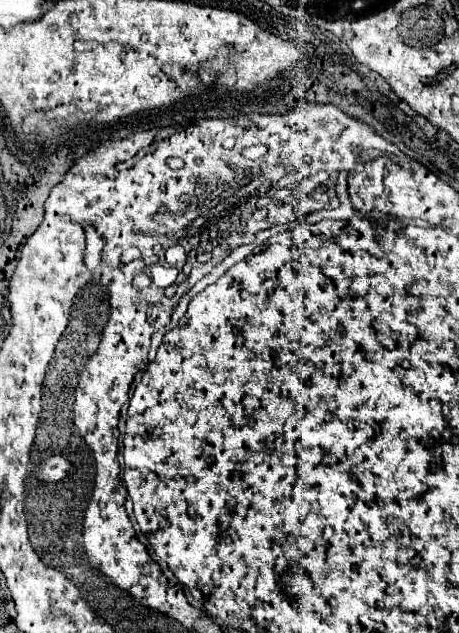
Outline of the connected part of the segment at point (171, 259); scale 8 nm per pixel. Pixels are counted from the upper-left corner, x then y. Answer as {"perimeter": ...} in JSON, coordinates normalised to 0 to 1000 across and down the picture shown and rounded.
{"perimeter":[[[386,385],[366,392],[357,403],[357,412],[370,420],[394,422],[407,409],[407,401],[399,389]]]}

